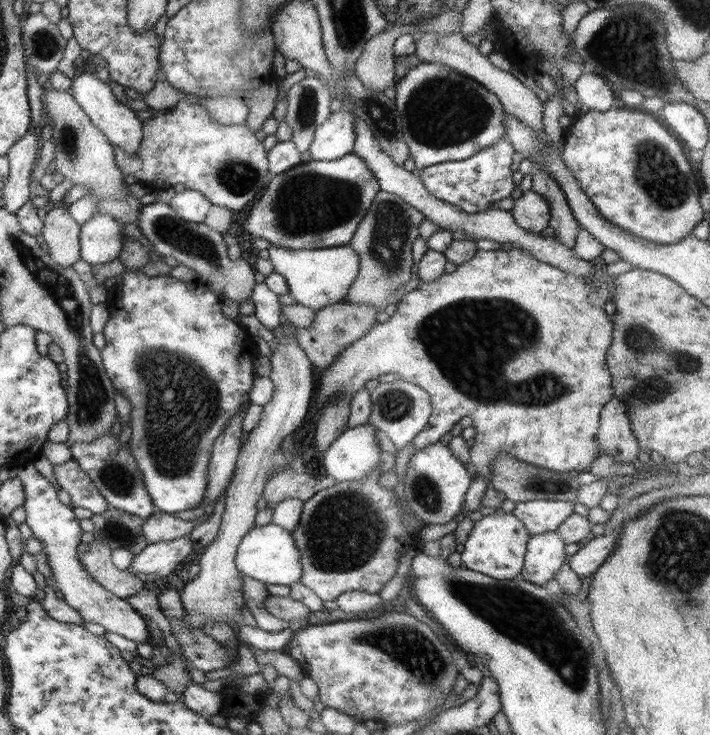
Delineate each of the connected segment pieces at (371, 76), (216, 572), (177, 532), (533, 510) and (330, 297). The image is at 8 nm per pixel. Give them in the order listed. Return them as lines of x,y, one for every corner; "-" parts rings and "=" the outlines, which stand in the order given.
390,21
379,35
365,42
361,55
355,61
354,73
371,94
381,93
385,88
394,86
393,44
401,34
412,32
413,26
402,26
=
282,319
278,324
283,328
285,336
277,344
277,349
273,351
268,359
270,360
270,382
273,386
272,398
268,404
262,408
262,416
258,424
248,432
248,438
243,442
235,463
235,470
227,490
225,490
225,509
221,516
221,524
214,540
200,551
195,557
199,563
199,572
193,579
189,579
179,590
179,599
185,609
185,616
181,621
187,627
203,628
203,623
217,621
227,624
232,620
236,624
241,622
239,615
243,615
243,578
235,568
235,550
239,541
253,527
256,516
255,504
263,493
263,487
267,484
267,471
275,467
281,458
278,450
287,435
299,426
311,400
313,384
311,379
312,364
297,347
293,339
293,327
287,319
=
154,512
141,525
143,538
148,543
169,542
189,535
191,530
199,523
204,523
210,515
203,514
199,520
183,522
172,515
=
528,500
514,502
511,512
517,518
529,536
555,531
559,524
573,513
575,501
564,500
=
347,244
320,249
286,249
277,246
267,248
267,256
273,270
285,279
287,292
297,305
305,305
311,310
342,302
358,273
358,256

